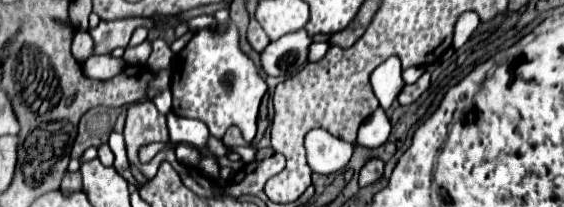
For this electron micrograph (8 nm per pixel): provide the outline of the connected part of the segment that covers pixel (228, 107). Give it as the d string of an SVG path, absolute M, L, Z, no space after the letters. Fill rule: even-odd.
M229 21L223 35L201 29L177 53L171 63L171 93L175 115L203 121L217 139L221 139L231 125L237 125L245 141L251 143L257 133L259 103L267 93L267 85L257 73L255 63L239 49L237 27Z

